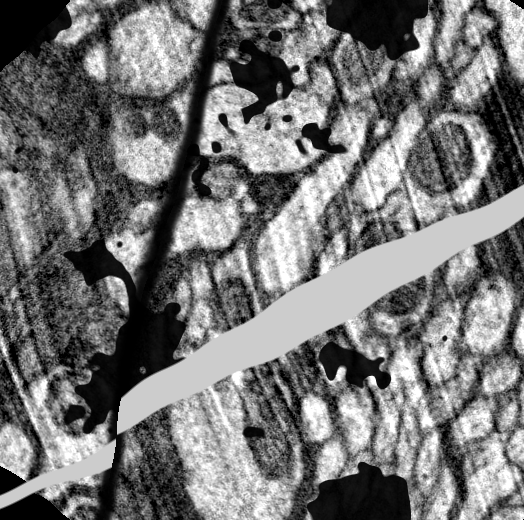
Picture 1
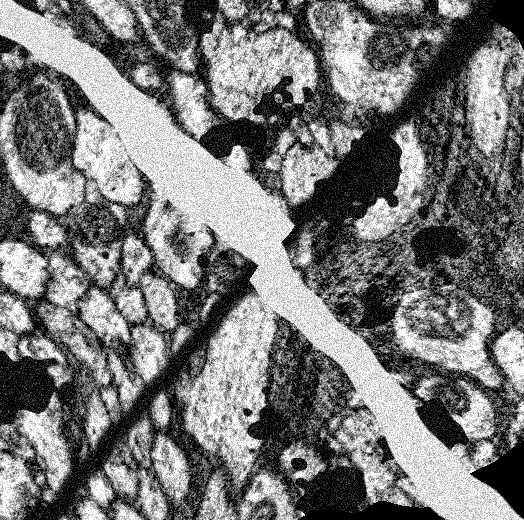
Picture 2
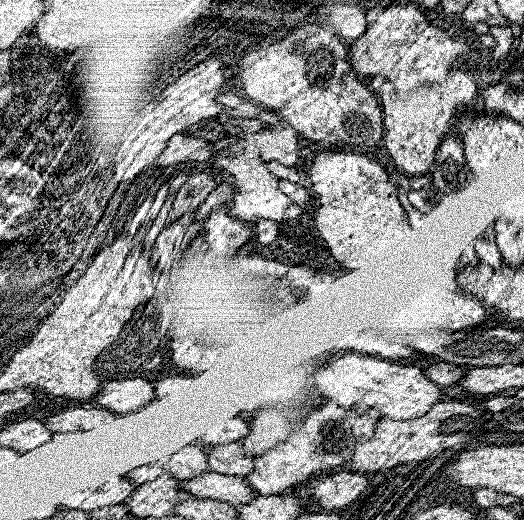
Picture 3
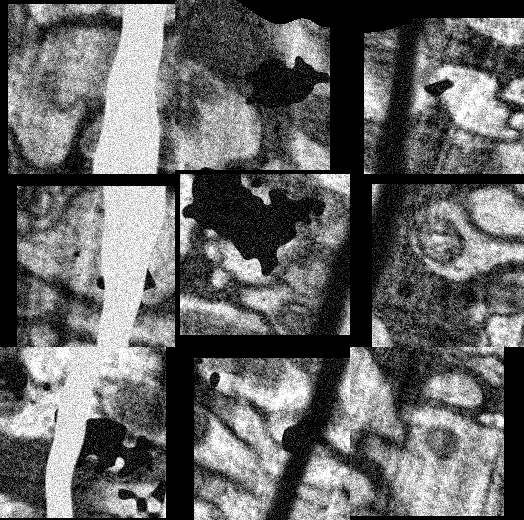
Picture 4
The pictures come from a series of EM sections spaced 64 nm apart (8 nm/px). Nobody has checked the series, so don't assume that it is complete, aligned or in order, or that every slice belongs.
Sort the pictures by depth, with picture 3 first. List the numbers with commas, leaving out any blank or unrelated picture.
3, 4, 2, 1

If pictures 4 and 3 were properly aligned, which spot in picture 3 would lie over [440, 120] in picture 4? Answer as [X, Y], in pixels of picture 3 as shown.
[17, 49]

